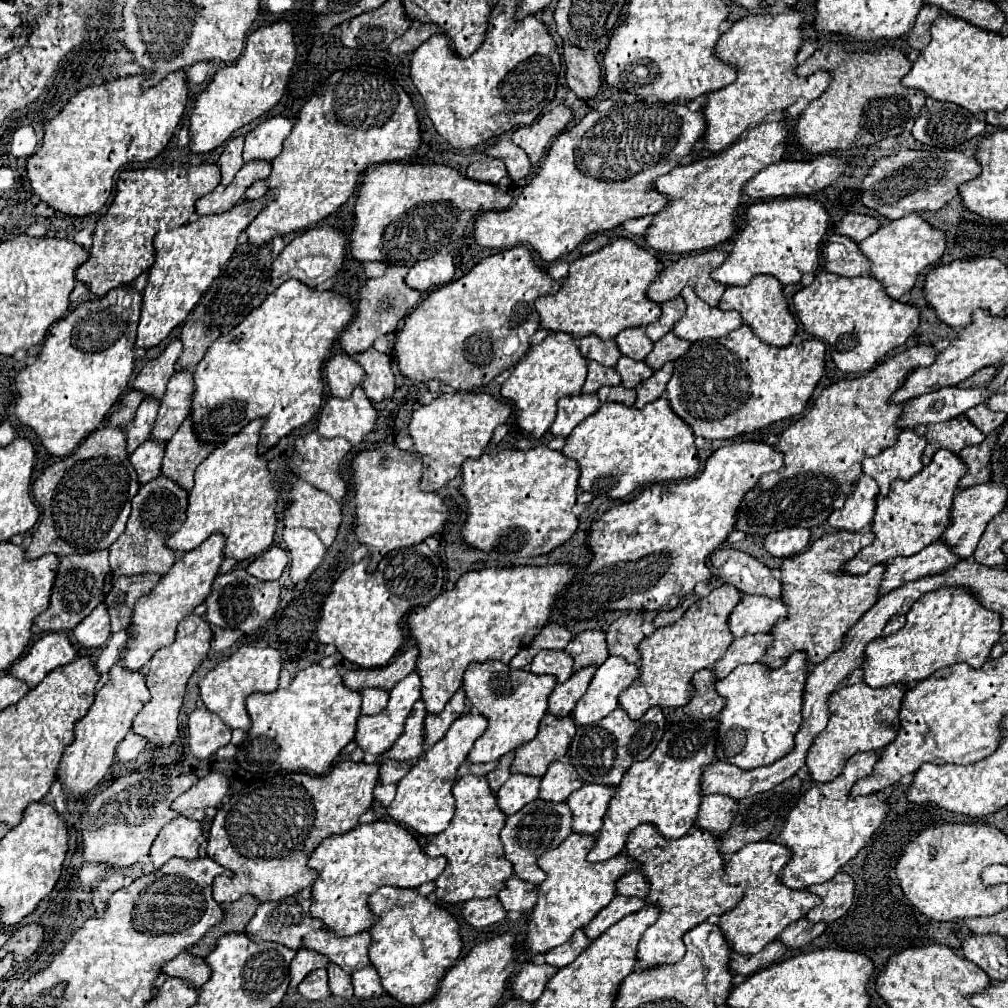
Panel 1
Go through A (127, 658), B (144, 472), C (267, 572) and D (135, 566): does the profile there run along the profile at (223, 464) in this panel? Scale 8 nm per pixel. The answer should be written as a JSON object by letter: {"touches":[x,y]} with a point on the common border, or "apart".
{"A":{"touches":[204,541]},"B":"apart","C":{"touches":[263,551]},"D":{"touches":[178,528]}}

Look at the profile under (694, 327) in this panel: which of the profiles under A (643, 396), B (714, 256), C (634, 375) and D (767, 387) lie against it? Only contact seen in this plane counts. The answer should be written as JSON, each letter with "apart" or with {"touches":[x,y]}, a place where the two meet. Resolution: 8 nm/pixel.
{"A":"apart","B":{"touches":[697,296]},"C":"apart","D":{"touches":[717,337]}}

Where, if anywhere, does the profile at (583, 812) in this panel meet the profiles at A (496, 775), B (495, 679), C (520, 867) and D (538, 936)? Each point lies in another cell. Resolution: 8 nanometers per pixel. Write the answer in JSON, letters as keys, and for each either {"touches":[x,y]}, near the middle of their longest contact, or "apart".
{"A":"apart","B":"apart","C":{"touches":[571,815]},"D":{"touches":[583,834]}}

